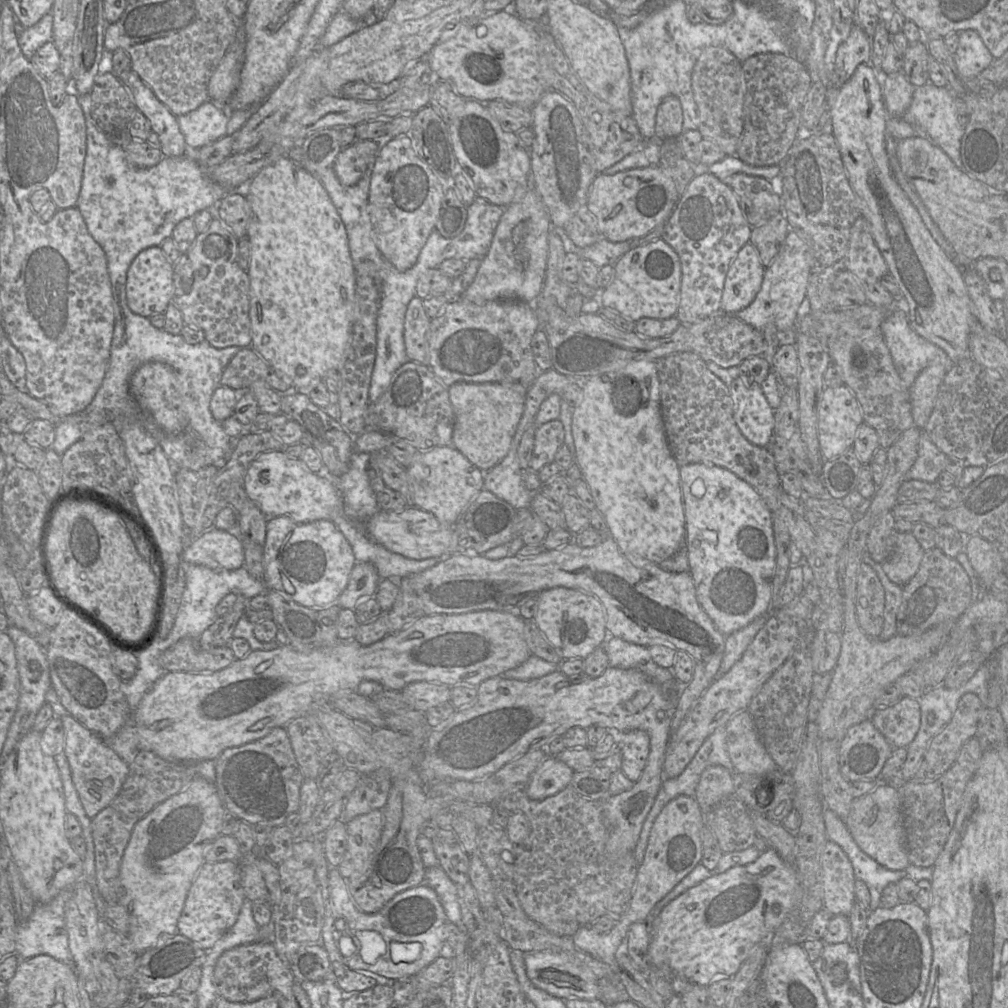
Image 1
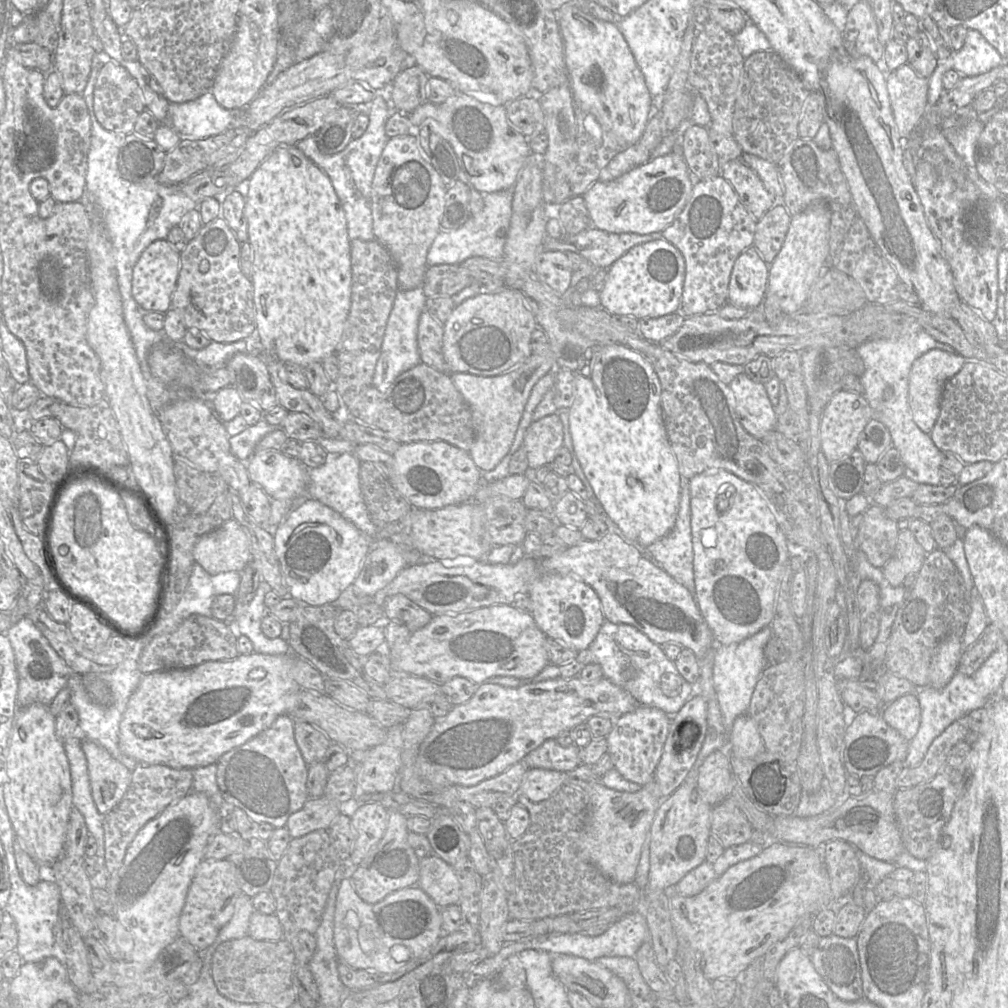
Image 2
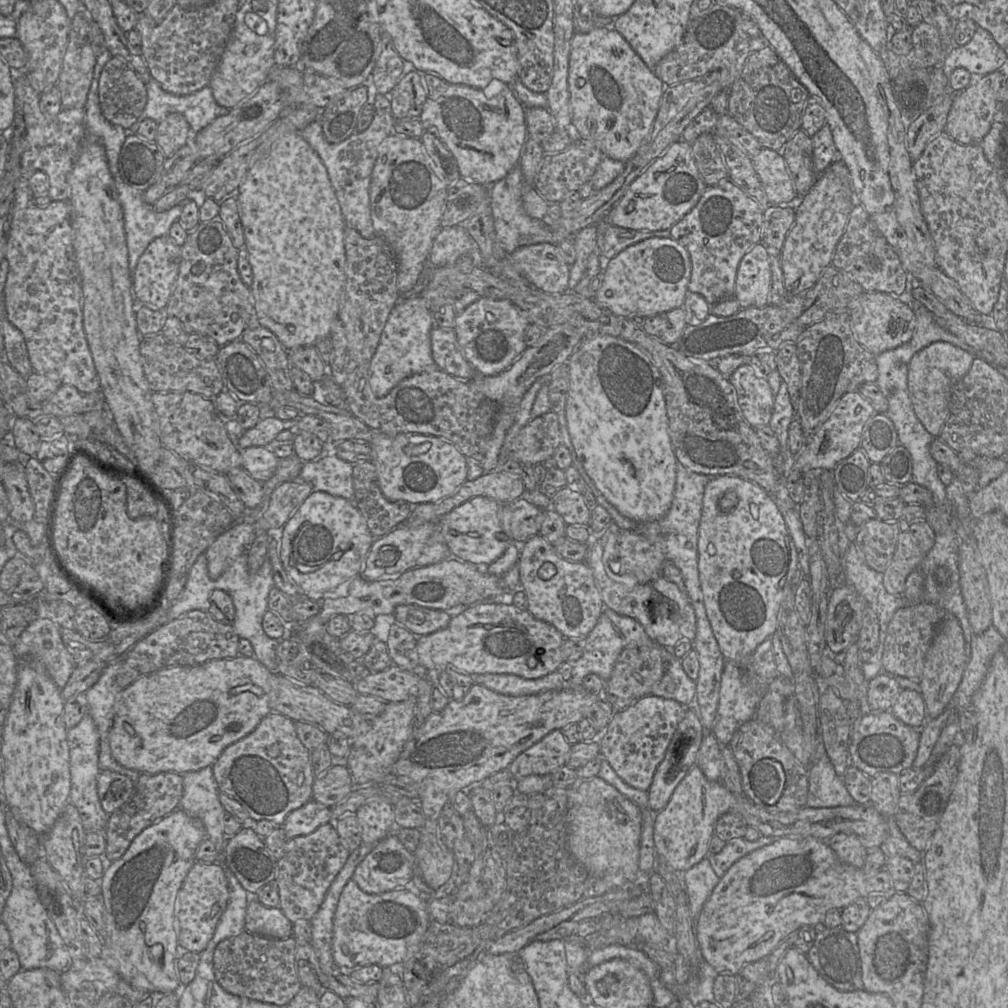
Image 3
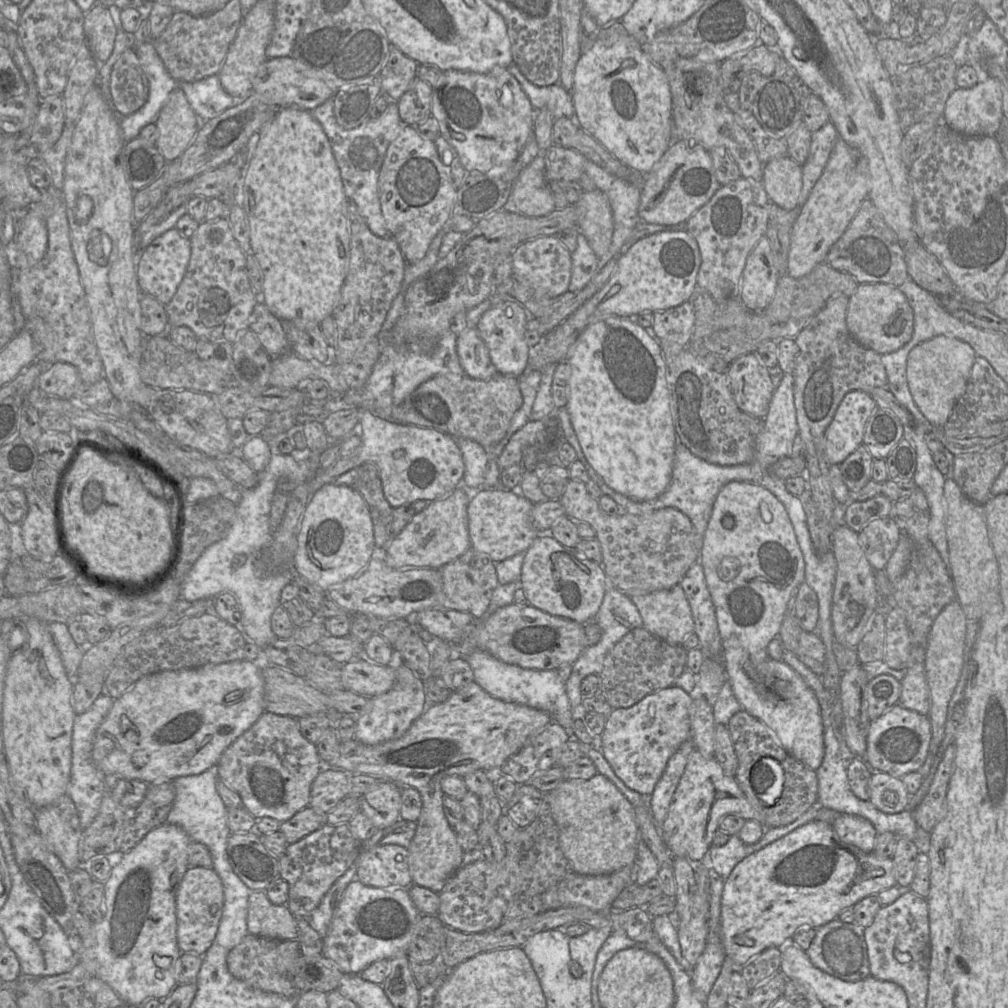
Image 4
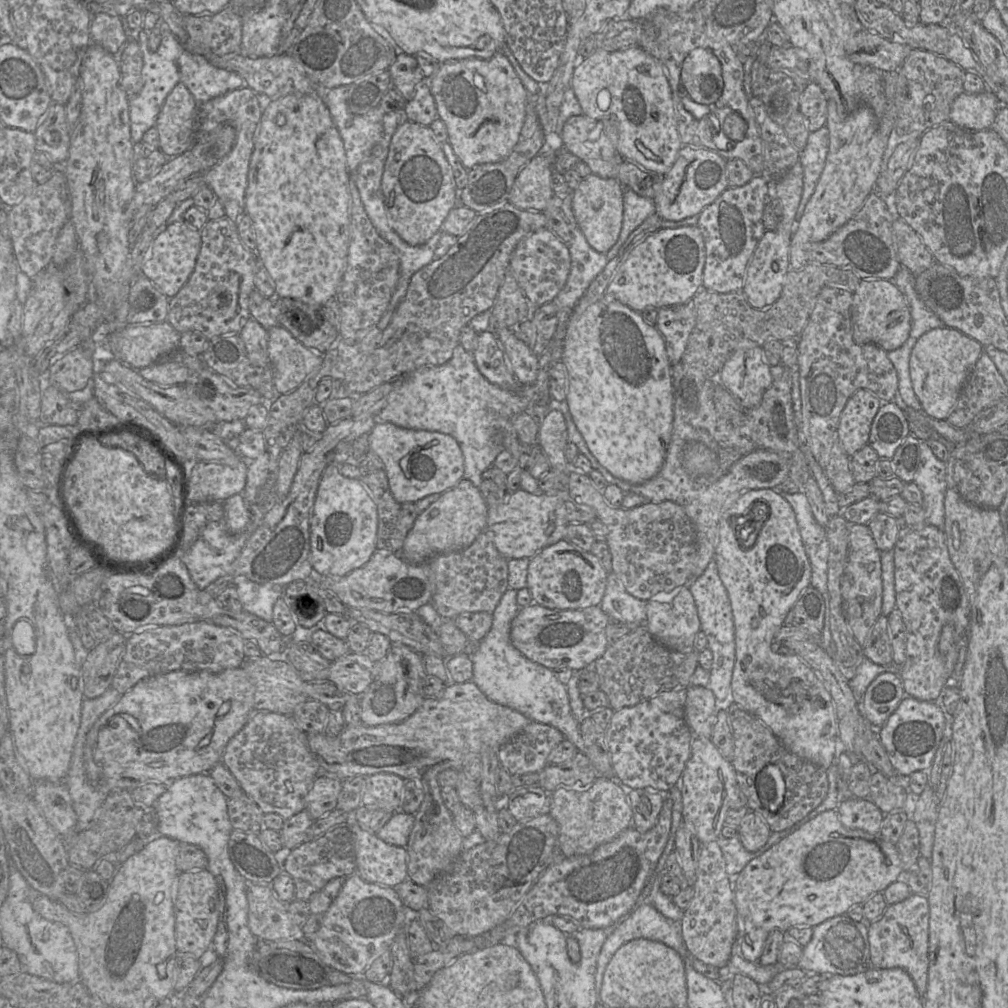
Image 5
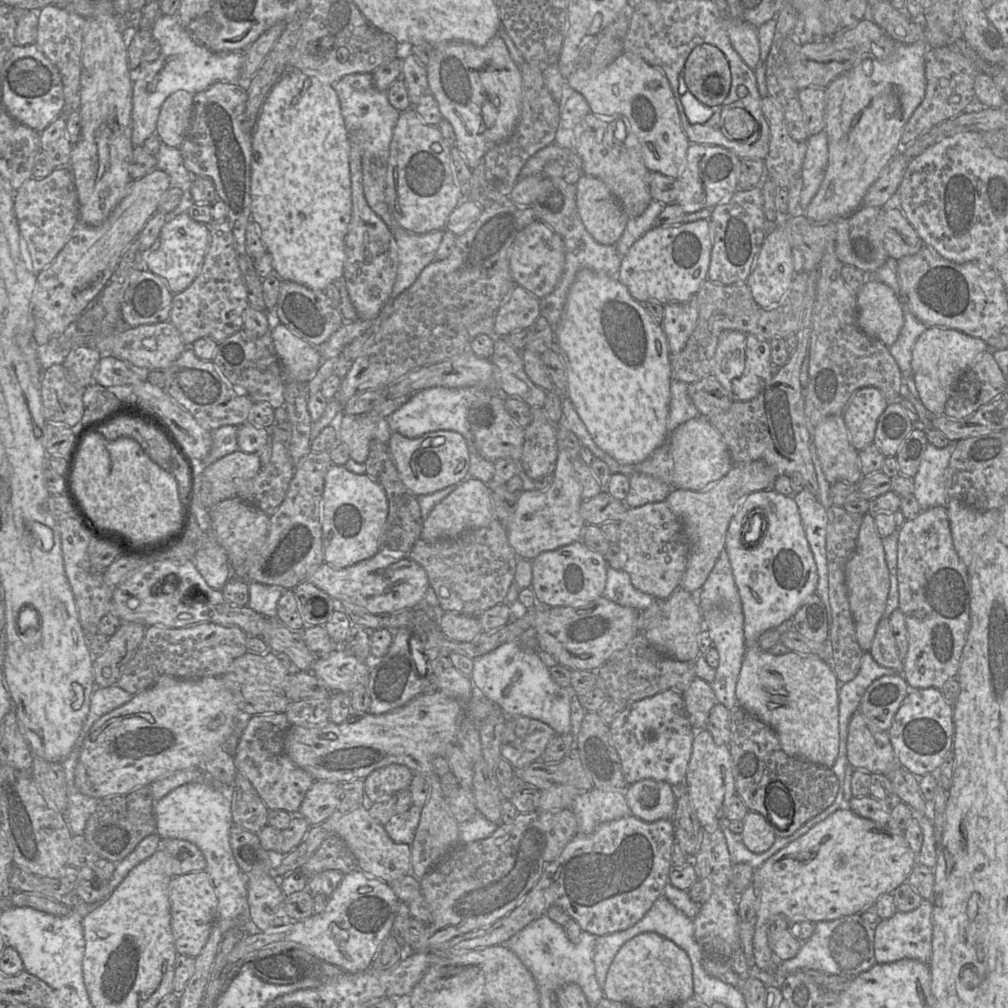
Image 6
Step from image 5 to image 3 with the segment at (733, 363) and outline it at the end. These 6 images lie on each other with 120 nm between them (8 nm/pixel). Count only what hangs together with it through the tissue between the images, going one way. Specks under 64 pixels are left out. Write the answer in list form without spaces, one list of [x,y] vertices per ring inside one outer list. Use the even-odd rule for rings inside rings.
[[[743,364],[729,380],[736,390],[738,405],[748,424],[753,428],[768,425],[775,396],[767,378],[759,377],[751,364]]]

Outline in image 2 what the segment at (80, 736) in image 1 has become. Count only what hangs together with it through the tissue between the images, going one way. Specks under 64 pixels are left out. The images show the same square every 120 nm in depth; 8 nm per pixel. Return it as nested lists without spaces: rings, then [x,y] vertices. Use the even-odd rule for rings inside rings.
[[[82,739],[91,793],[97,810],[104,815],[114,808],[125,795],[132,772],[98,743]]]

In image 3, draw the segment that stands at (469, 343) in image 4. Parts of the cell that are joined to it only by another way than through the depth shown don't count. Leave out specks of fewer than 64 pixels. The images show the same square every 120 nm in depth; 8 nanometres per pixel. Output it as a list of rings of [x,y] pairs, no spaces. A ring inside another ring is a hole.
[[[434,326],[431,330],[431,350],[436,366],[456,379],[470,381],[477,375],[461,351],[454,328]]]

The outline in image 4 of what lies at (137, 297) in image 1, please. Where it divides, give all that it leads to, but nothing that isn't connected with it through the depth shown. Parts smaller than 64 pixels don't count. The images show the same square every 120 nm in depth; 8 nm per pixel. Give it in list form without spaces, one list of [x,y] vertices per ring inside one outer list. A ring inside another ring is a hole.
[[[176,227],[154,239],[144,250],[137,267],[137,281],[142,294],[167,305],[176,293],[187,270],[191,256],[191,241],[181,235]]]

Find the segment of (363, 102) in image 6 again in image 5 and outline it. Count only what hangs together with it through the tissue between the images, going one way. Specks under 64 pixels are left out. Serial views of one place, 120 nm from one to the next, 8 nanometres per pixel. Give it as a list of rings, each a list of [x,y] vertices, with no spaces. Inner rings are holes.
[[[342,85],[324,91],[323,102],[329,109],[333,122],[343,140],[349,178],[355,182],[365,211],[373,226],[379,235],[388,242],[389,239],[384,234],[393,228],[386,214],[381,182],[390,142],[396,129],[404,120],[404,110],[385,112],[379,104],[364,115],[353,115],[347,106],[349,86]]]

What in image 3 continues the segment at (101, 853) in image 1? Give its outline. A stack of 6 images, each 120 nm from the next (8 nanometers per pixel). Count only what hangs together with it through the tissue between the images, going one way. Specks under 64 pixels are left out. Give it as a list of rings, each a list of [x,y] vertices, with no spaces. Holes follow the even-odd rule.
[[[176,772],[141,773],[135,782],[130,799],[119,809],[108,815],[105,829],[107,846],[104,853],[107,865],[122,857],[133,839],[145,828],[178,809],[182,795],[182,774]]]

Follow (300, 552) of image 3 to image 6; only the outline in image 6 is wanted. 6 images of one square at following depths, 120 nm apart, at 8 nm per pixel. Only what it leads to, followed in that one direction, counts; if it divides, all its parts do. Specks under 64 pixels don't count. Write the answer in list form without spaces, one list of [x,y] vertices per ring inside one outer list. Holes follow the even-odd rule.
[[[332,464],[325,477],[322,499],[322,542],[324,562],[336,569],[371,558],[379,549],[379,538],[386,524],[388,499],[384,488],[367,474],[355,474],[344,466]]]

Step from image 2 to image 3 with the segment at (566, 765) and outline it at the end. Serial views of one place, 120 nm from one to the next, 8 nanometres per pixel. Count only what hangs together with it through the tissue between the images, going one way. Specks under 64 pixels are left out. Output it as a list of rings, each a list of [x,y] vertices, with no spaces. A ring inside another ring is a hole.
[[[556,729],[519,754],[507,769],[515,780],[532,774],[550,775],[566,765],[570,750],[562,730]]]

